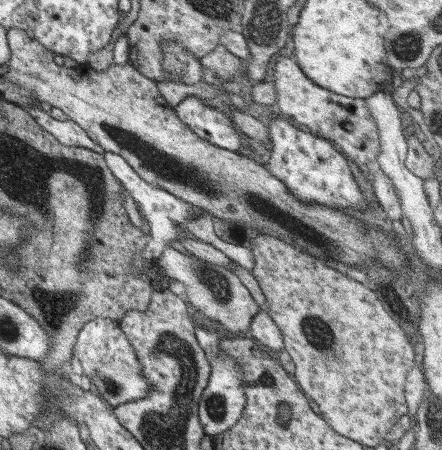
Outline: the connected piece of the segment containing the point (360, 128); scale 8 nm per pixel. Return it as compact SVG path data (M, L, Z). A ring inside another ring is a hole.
M279 56L274 64L272 82L277 92L274 106L283 117L300 123L309 133L332 141L349 161L361 168L367 162L377 160L380 152L379 136L364 99L345 97L323 89L312 82L291 58Z

